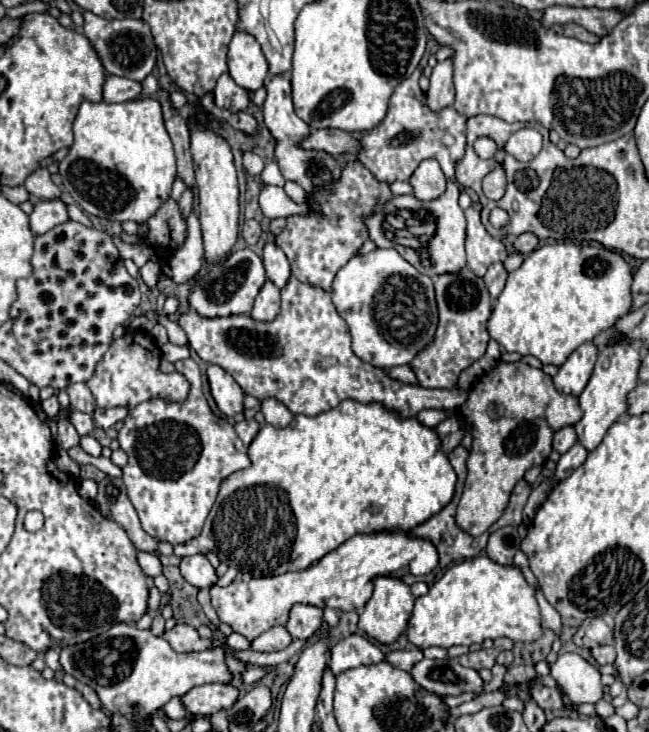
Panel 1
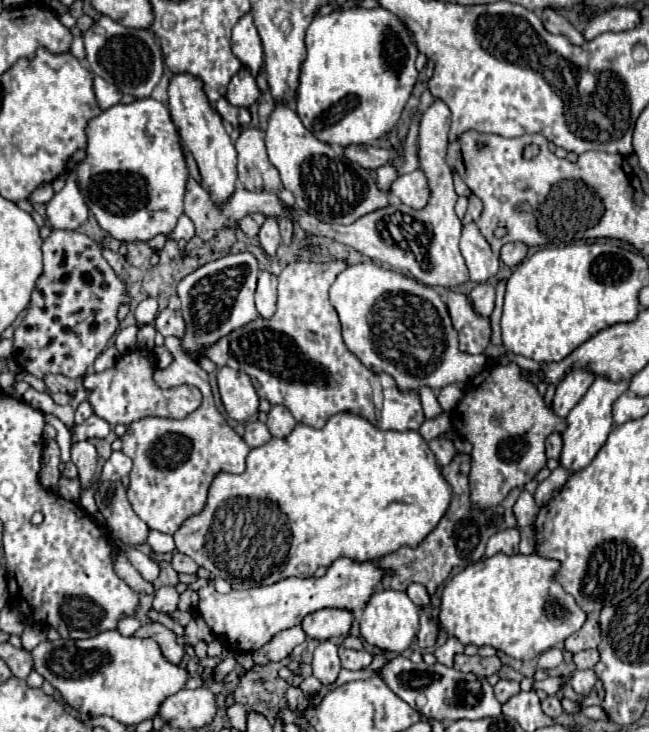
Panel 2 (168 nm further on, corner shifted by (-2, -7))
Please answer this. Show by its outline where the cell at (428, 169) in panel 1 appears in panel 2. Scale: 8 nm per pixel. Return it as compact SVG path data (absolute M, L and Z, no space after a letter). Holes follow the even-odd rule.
M414 170L410 174L398 176L392 182L392 188L396 198L400 198L402 204L410 206L410 208L424 208L426 200L430 198L430 190L426 184L426 176L422 170Z

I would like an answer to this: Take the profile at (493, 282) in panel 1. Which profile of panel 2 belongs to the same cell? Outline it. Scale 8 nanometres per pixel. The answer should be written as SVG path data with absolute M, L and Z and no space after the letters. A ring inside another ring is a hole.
M478 284L470 294L468 294L474 312L478 312L482 318L490 318L494 310L494 288L490 284Z

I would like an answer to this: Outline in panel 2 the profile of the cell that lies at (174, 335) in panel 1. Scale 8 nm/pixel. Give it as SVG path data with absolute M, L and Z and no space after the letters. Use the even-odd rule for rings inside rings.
M168 336L164 344L172 352L174 362L166 370L154 370L155 383L163 389L183 384L196 386L202 392L202 404L184 420L142 418L130 424L122 436L122 452L134 462L128 488L132 510L148 524L148 528L174 534L186 516L192 516L204 508L210 480L218 472L244 472L244 460L250 446L228 426L226 418L214 406L208 374L182 350L180 340L176 336Z

